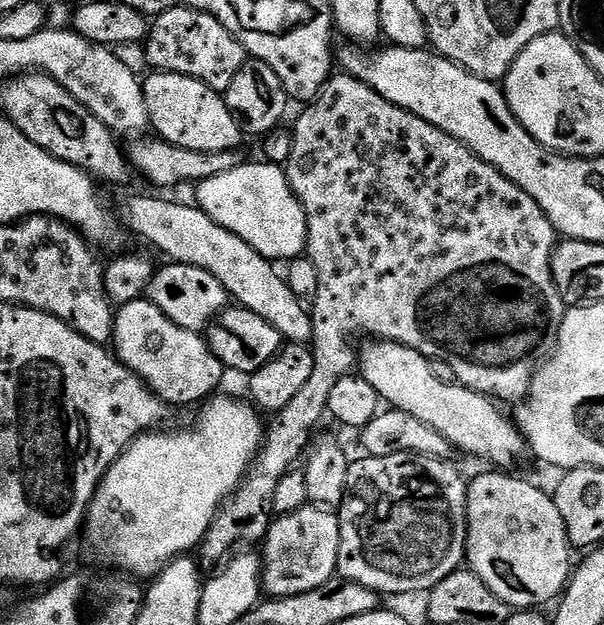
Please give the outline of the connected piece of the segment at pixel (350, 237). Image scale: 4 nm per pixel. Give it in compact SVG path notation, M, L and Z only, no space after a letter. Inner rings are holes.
M343 72L333 73L328 83L322 88L318 97L312 99L303 107L300 119L296 127L291 127L293 147L290 149L289 160L286 163L288 183L294 192L294 196L302 204L306 214L306 228L308 229L308 244L306 257L314 269L318 271L318 292L310 302L310 315L312 317L313 334L310 341L310 349L314 356L314 369L307 382L301 390L275 415L272 423L267 423L264 441L252 462L252 468L244 475L240 487L226 499L220 511L217 512L212 526L206 532L204 541L198 547L201 559L208 562L220 564L225 561L241 544L260 544L268 534L268 528L274 521L274 492L278 488L278 480L286 476L297 465L296 462L305 457L310 443L313 441L312 429L320 422L320 417L325 417L330 391L334 384L342 380L342 376L353 373L358 366L358 350L352 347L352 337L355 334L369 334L372 340L383 340L386 342L397 342L406 348L414 348L422 357L429 360L442 360L454 368L454 376L457 383L467 386L470 390L477 390L493 400L501 403L519 403L527 399L532 388L532 377L540 369L548 355L556 349L556 337L560 331L560 325L564 319L565 304L558 288L554 284L552 275L552 253L558 245L558 235L550 224L546 212L538 208L534 196L526 196L518 184L506 180L498 168L494 168L486 160L482 160L470 148L466 148L454 136L442 132L442 128L434 128L426 120L390 104L378 92L374 92L364 82Z

